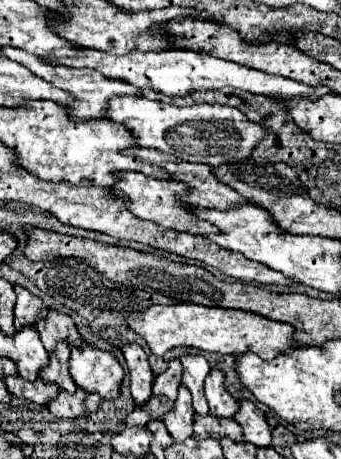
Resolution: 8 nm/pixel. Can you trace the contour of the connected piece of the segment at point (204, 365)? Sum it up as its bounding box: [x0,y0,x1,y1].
[179,354,209,416]

